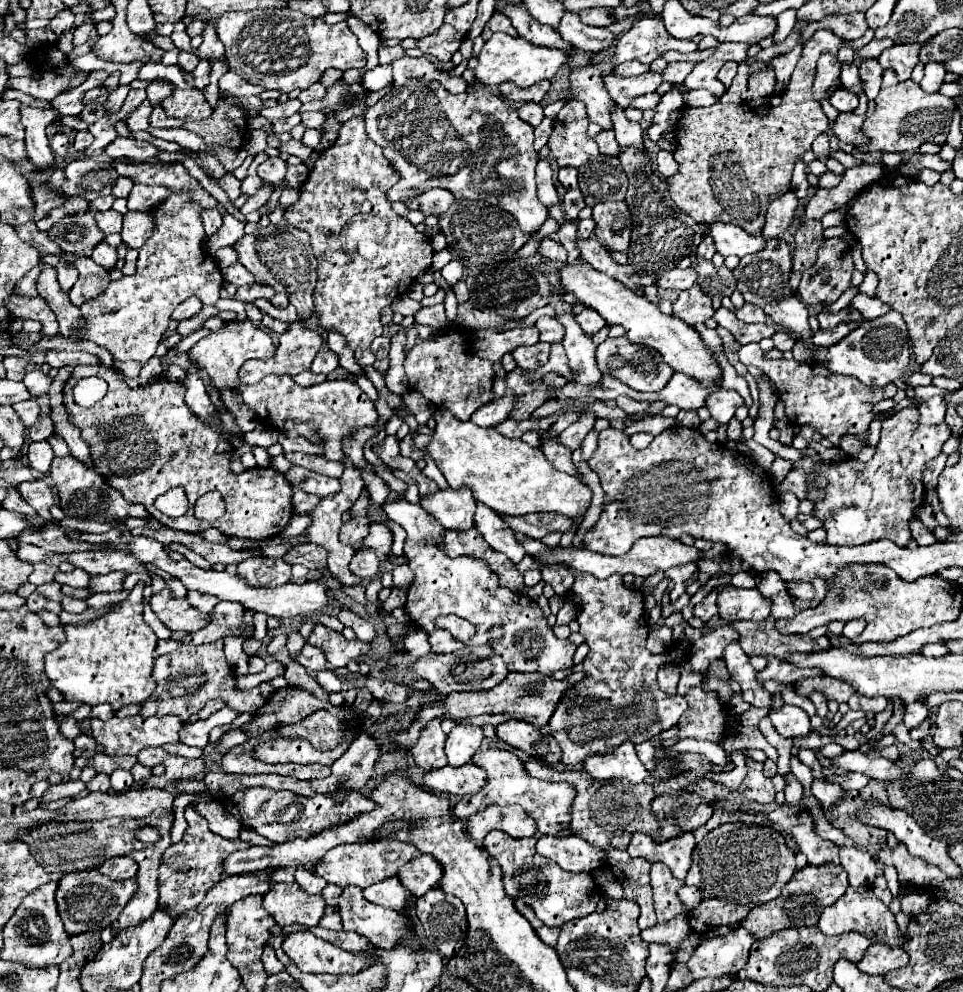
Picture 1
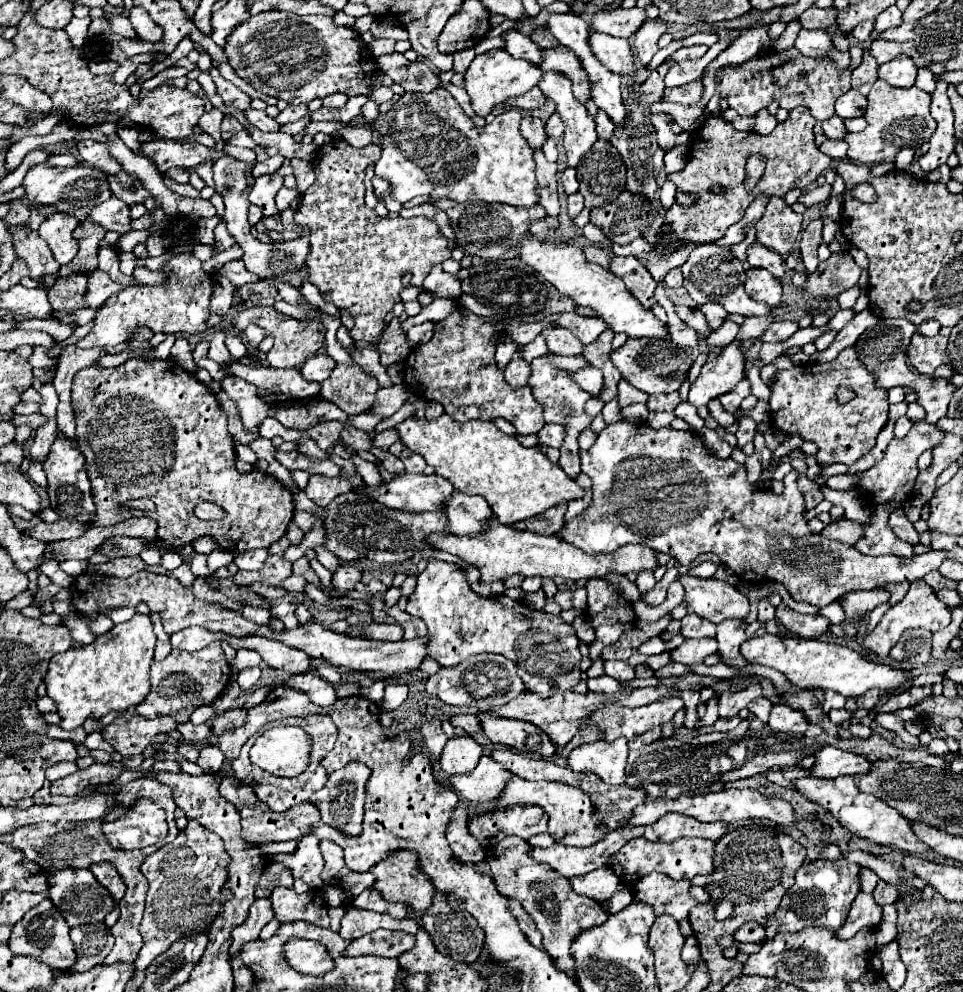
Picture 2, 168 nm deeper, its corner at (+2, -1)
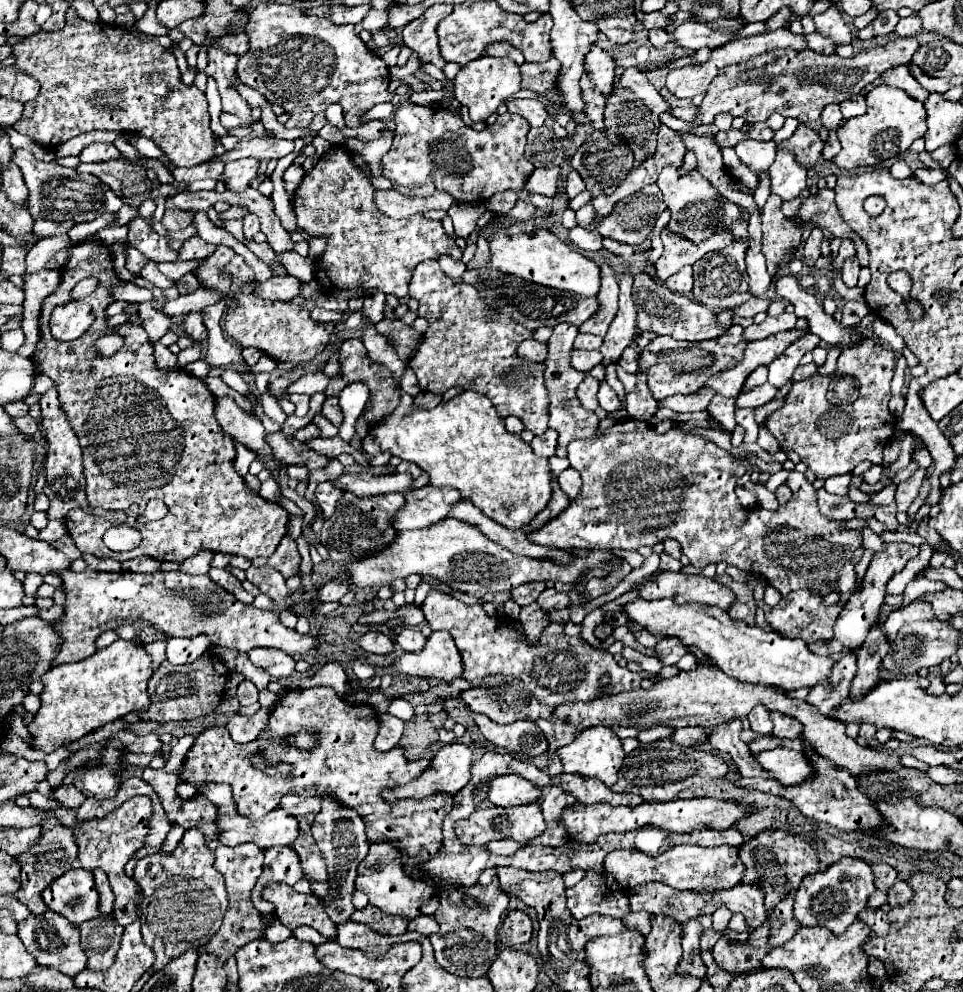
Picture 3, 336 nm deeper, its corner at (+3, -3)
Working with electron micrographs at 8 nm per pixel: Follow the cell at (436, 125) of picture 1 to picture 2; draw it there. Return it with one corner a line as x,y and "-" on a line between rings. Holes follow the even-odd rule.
436,88
428,94
422,94
420,100
400,106
396,110
396,118
382,118
382,114
374,120
376,132
382,142
382,158
376,162
376,174
390,182
392,196
398,202
408,202
414,196
428,194
432,198
450,198
456,202
504,202
510,206
534,206
538,202
536,194
536,164
534,154
524,144
520,136
522,112
516,108
508,108
504,114
496,116
494,122
476,128
472,118
464,114
460,104
452,98
444,88

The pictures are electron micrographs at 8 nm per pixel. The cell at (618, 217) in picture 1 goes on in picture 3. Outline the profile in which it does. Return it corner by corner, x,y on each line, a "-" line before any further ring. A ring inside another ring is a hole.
647,184
643,190
623,198
623,202
617,202
615,210
607,218
599,218
597,232
603,238
637,246
649,236
665,208
667,206
657,184

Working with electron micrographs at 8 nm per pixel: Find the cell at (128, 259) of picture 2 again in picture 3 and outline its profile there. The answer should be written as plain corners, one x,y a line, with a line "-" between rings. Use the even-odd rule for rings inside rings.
125,244
125,254
127,254
127,270
131,270
133,274
139,274
141,266
147,262
147,258
133,246

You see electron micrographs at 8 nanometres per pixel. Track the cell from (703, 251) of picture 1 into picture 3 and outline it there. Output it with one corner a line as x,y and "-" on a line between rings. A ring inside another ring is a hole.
777,150
777,158
769,168
771,194
781,196
783,200
793,200
807,186
807,172
793,162
793,154
787,150

